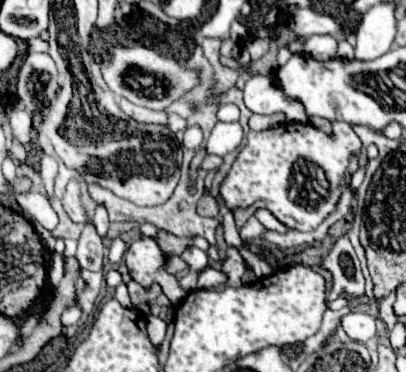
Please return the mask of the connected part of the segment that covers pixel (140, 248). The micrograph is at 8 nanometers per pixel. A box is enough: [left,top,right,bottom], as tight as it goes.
[124,238,166,288]

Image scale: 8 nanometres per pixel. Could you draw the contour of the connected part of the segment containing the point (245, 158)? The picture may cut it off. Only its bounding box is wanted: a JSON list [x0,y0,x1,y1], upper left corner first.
[220,122,360,232]

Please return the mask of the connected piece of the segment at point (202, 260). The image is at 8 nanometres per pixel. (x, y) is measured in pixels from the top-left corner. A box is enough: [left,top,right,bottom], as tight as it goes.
[180,246,208,272]

